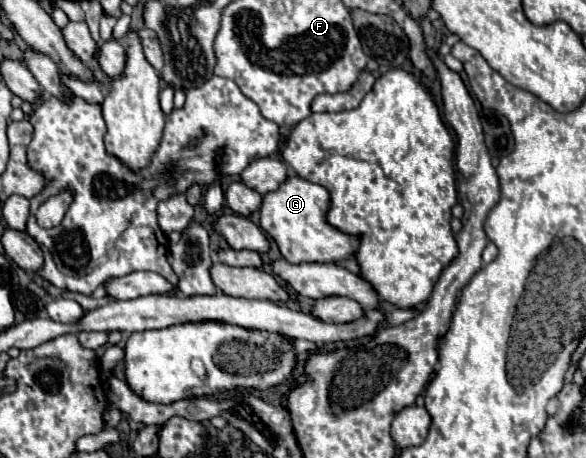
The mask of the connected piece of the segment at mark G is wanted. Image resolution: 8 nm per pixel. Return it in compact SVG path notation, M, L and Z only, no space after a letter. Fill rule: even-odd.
M288 175L284 183L264 195L260 207L260 227L276 241L282 257L290 263L332 263L352 257L358 249L358 237L340 233L326 223L330 195L322 185L310 183L298 175Z

